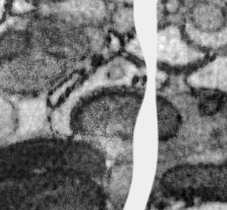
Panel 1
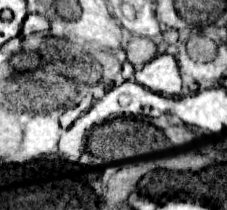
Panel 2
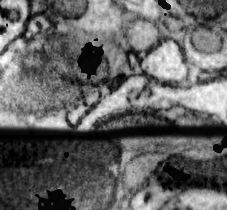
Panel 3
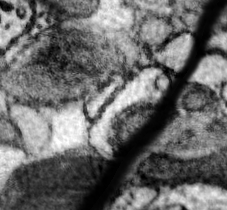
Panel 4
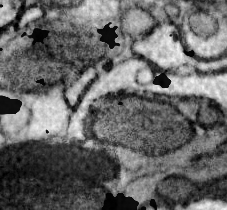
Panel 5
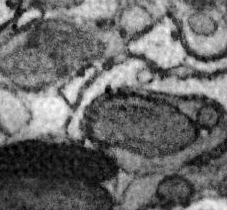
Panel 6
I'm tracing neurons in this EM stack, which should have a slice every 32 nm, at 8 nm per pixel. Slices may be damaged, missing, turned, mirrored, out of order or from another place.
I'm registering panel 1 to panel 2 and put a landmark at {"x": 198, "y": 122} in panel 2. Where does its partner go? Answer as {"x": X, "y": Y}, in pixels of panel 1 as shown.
{"x": 208, "y": 86}

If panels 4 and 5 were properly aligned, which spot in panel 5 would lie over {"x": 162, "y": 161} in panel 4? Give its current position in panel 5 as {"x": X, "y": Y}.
{"x": 178, "y": 181}

